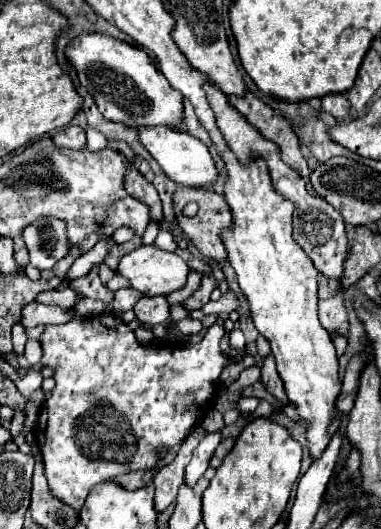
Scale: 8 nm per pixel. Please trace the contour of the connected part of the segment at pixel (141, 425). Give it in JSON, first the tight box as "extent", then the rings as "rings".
{"extent":[37,314,229,512],"rings":[[[97,314],[61,326],[47,326],[41,336],[41,362],[55,368],[57,386],[39,412],[37,440],[51,494],[79,512],[93,486],[131,470],[151,470],[159,460],[161,446],[181,444],[199,418],[213,406],[221,370],[229,364],[219,348],[223,334],[225,328],[215,324],[207,330],[201,344],[157,344],[145,348],[137,344],[133,330],[113,314]]]}

